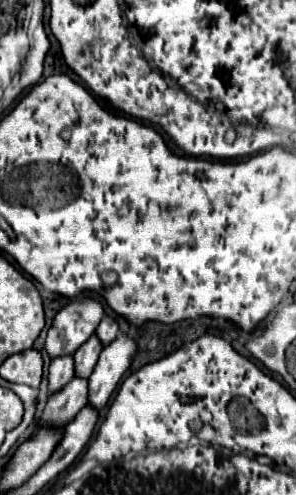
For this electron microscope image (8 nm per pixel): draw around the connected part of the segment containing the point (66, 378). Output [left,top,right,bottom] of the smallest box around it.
[47,356,73,394]

